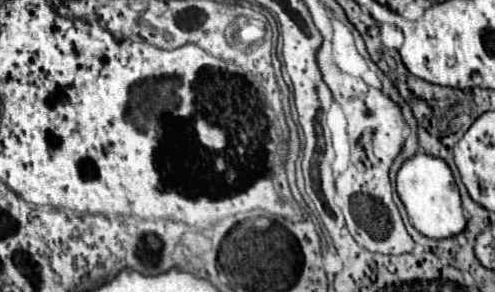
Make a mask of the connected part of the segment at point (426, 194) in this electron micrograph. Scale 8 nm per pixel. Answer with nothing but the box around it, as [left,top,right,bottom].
[397,151,467,239]

